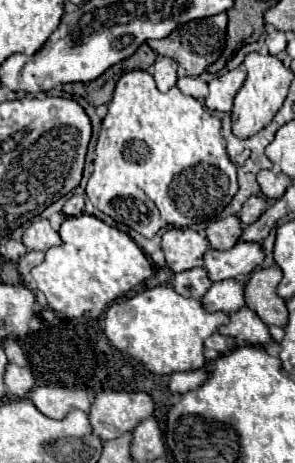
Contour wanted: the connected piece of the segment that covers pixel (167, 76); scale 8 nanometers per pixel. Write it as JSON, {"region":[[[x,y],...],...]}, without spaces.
{"region":[[[160,56],[156,60],[156,64],[152,66],[152,76],[160,92],[168,92],[172,86],[176,86],[176,80],[178,80],[176,70],[178,70],[178,62],[174,62],[172,58]]]}

